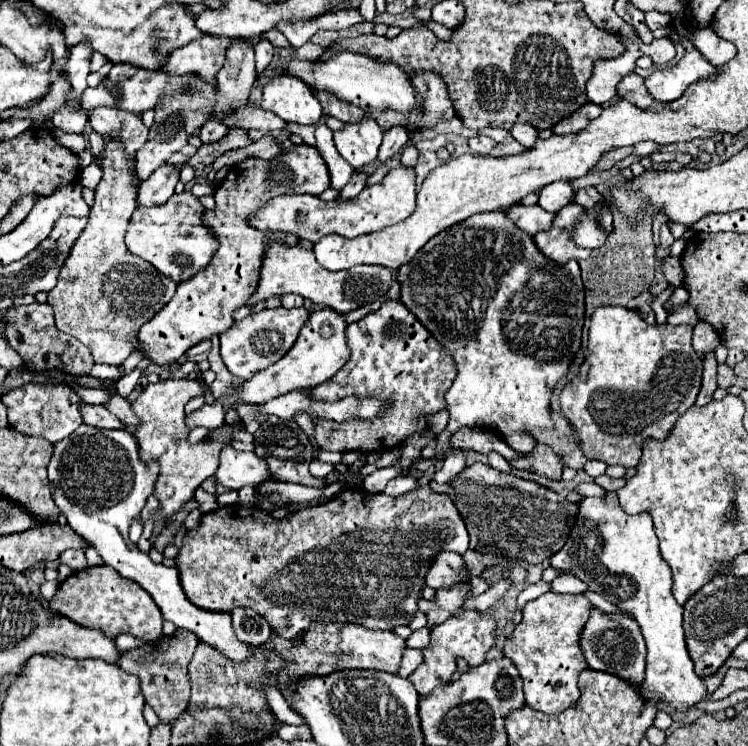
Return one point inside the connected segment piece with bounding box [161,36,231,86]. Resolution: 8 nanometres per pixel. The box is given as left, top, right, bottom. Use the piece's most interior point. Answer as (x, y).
(205, 58)

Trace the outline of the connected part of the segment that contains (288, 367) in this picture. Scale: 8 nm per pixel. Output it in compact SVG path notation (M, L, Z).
M317 310L309 316L309 322L303 326L295 346L273 366L265 368L263 372L255 374L251 380L247 380L243 384L241 390L231 390L223 400L217 400L213 406L203 406L201 410L193 412L191 416L187 416L187 426L195 428L195 426L205 426L209 430L223 426L223 414L227 408L231 408L237 400L245 402L245 404L261 404L267 402L271 398L277 398L281 394L287 394L291 390L299 390L299 388L315 388L323 382L327 382L329 378L333 378L351 358L351 350L347 346L347 338L345 338L345 316L335 314L335 310Z

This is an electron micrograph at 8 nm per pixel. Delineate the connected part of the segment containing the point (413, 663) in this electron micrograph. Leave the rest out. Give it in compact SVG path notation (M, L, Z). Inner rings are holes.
M407 648L405 654L403 654L403 660L401 660L401 670L399 674L403 678L407 678L409 674L415 672L415 668L423 662L423 652L421 650L413 650L413 648Z

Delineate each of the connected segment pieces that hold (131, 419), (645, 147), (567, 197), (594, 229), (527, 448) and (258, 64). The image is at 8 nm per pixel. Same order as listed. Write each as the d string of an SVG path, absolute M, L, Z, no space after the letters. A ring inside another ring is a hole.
M113 396L107 404L105 404L105 408L109 410L109 412L113 412L123 424L127 424L127 426L135 426L135 422L139 422L139 418L135 418L135 414L133 414L133 410L131 410L131 404L127 402L127 398L123 398L123 396Z
M639 142L639 144L633 146L633 156L645 158L645 156L649 156L651 152L655 152L657 148L659 148L659 144L655 144L655 142Z
M551 182L539 192L539 206L551 212L559 212L573 200L573 188L569 182Z
M587 212L583 220L575 226L573 240L583 248L599 248L607 240L607 234L603 232L601 224L595 220L593 212Z
M511 434L511 438L507 438L507 446L519 454L529 454L537 446L537 440L533 434Z
M259 42L259 46L255 46L255 70L257 70L257 78L267 70L267 66L271 64L273 60L273 46L269 42Z

